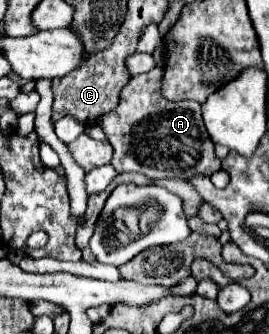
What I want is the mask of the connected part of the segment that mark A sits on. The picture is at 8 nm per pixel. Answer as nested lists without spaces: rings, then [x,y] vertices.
[[[155,67],[145,75],[131,77],[121,91],[119,105],[103,115],[101,129],[109,137],[115,153],[111,165],[117,173],[139,171],[149,179],[155,173],[203,173],[211,175],[221,169],[221,159],[215,155],[215,143],[205,131],[201,105],[197,101],[169,101],[161,95],[163,69]]]

